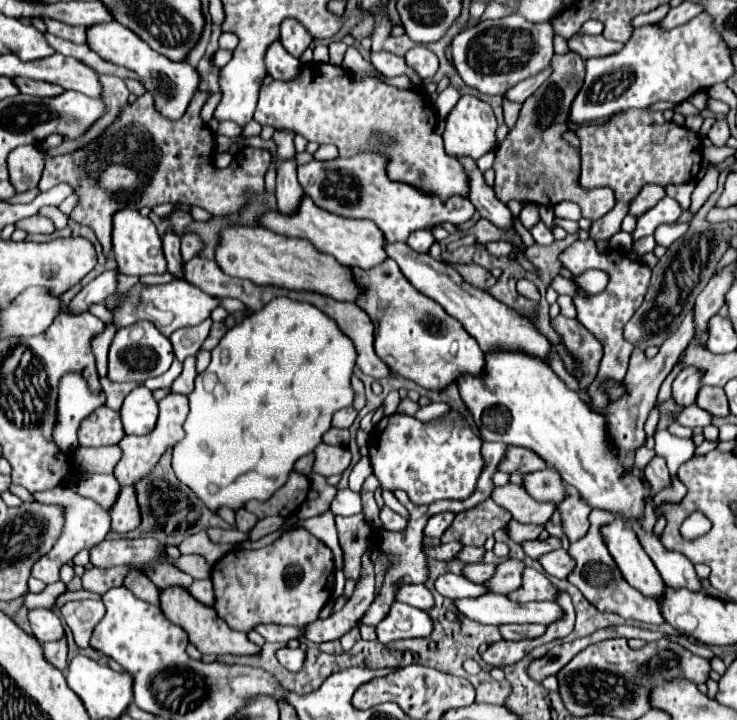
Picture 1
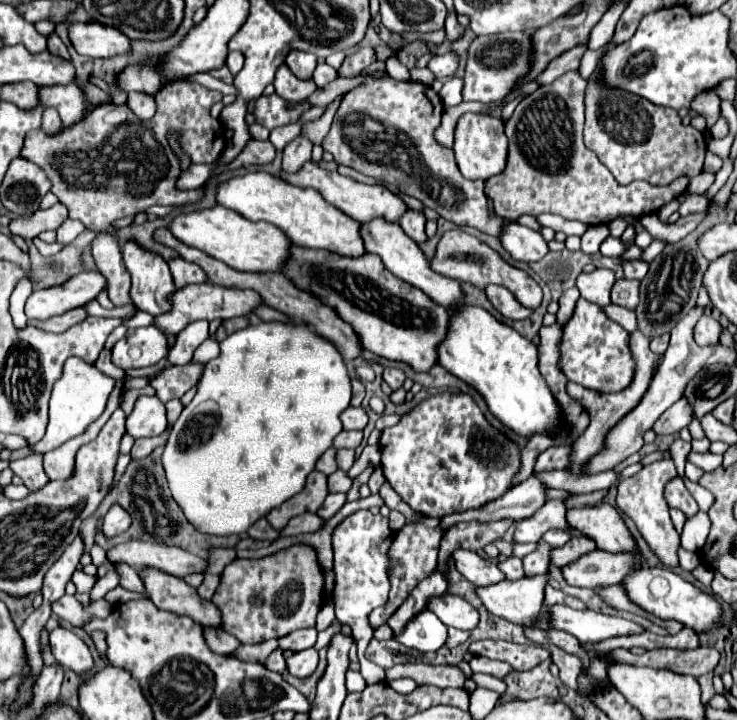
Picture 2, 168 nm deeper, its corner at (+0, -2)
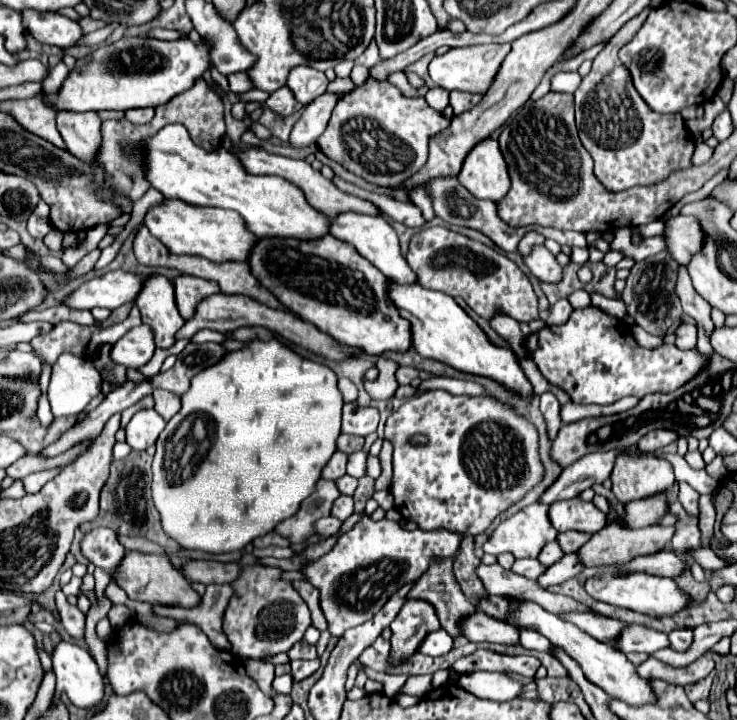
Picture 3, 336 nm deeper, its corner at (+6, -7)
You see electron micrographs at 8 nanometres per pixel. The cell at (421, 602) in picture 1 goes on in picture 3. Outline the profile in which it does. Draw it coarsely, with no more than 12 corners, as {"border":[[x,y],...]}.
{"border":[[482,612],[462,620],[470,642],[520,644],[514,626]]}

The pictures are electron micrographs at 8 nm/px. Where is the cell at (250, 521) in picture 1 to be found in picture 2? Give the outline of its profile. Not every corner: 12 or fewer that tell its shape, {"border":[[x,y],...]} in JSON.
{"border":[[266,519],[256,521],[246,535],[252,539],[274,541],[278,531]]}

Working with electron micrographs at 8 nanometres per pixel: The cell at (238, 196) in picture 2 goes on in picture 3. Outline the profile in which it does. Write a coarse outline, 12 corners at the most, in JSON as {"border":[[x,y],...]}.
{"border":[[182,124],[144,150],[164,198],[236,210],[256,238],[312,240],[328,218],[278,176],[246,174]]}

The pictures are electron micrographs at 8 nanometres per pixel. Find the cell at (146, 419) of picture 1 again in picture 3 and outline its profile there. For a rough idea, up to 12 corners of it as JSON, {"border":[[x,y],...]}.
{"border":[[156,410],[136,412],[126,426],[132,450],[156,442],[166,422]]}

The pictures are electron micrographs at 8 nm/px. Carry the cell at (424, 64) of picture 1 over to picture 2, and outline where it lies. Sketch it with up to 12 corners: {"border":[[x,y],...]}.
{"border":[[432,55],[428,69],[436,79],[452,77],[454,55]]}

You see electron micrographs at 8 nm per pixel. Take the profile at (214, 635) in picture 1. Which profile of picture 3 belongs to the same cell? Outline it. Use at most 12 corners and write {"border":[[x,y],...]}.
{"border":[[126,552],[112,580],[130,600],[194,608],[168,556]]}

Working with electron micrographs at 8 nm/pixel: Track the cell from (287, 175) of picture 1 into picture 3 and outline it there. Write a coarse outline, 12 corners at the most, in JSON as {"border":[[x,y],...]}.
{"border":[[324,92],[304,108],[290,144],[316,142],[330,120],[338,94]]}

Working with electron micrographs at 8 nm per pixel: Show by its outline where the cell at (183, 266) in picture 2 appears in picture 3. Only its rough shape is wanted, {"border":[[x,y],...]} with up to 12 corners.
{"border":[[188,274],[174,280],[180,316],[190,320],[198,302],[220,292],[216,282]]}

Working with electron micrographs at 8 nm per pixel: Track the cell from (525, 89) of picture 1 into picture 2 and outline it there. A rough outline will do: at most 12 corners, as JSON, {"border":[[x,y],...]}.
{"border":[[574,47],[534,77],[546,85],[566,71],[578,69],[586,47]]}

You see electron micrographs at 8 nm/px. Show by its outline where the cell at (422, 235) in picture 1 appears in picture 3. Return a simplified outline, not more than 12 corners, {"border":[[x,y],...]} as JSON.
{"border":[[334,176],[340,190],[374,202],[392,220],[410,228],[426,224],[412,202],[392,200],[384,194]]}

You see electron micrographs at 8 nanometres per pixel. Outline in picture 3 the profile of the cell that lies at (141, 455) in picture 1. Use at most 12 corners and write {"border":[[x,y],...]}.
{"border":[[154,390],[154,410],[170,420],[182,406],[176,394]]}

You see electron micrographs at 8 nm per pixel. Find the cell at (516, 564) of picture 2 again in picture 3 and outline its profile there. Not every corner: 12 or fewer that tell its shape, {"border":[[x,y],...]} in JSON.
{"border":[[522,558],[514,562],[512,570],[536,580],[546,572],[538,560]]}

